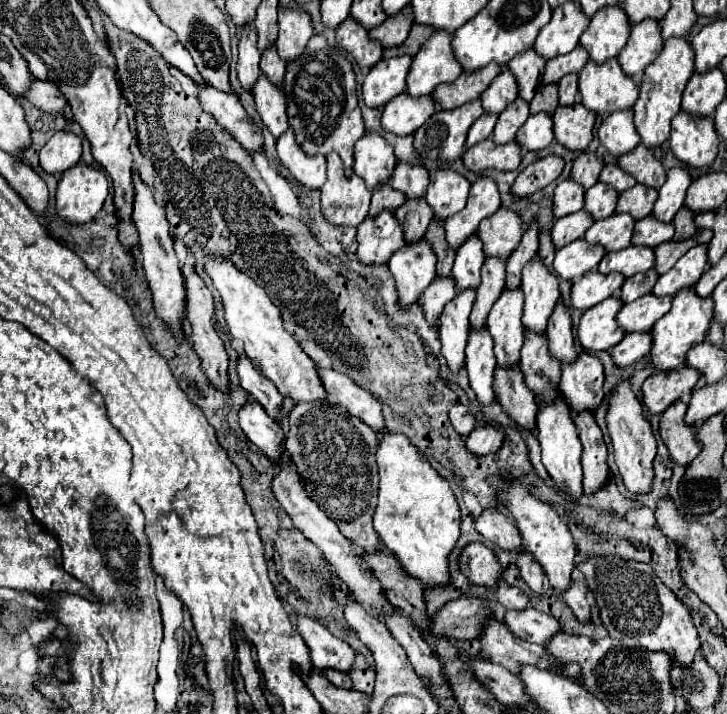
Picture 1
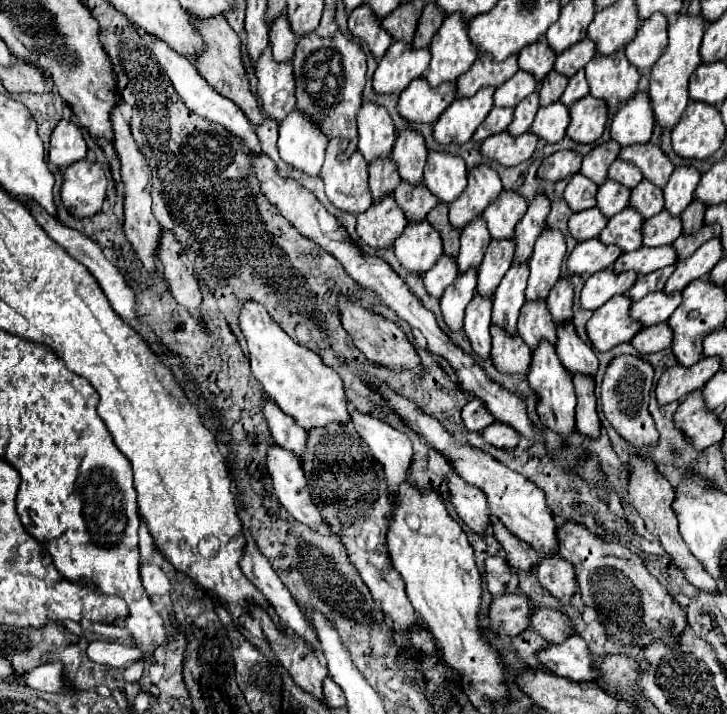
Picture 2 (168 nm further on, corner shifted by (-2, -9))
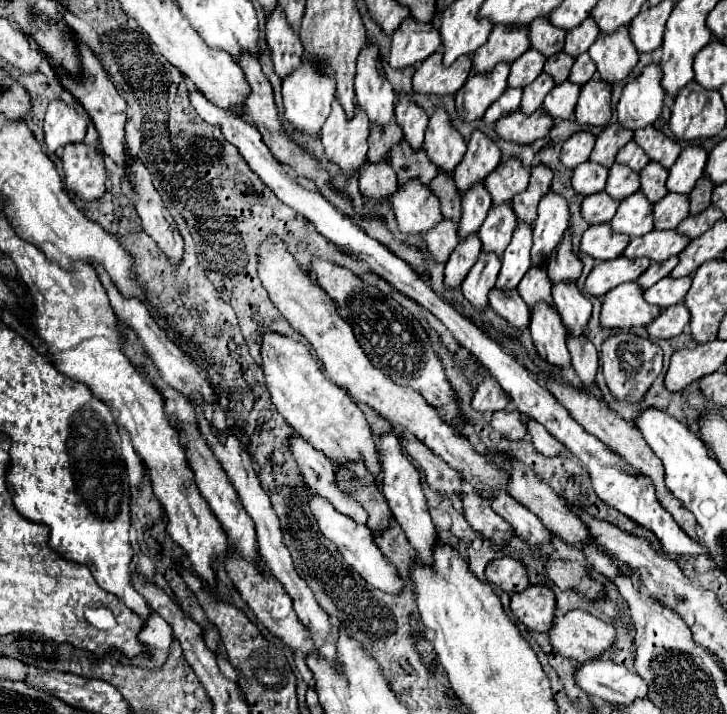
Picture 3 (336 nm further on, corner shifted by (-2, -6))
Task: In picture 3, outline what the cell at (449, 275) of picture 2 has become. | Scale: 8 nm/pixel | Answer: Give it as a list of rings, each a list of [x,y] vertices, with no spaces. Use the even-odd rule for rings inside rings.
[[[440,221],[434,225],[434,229],[428,229],[424,235],[424,241],[428,243],[428,251],[432,257],[440,263],[448,261],[450,253],[458,245],[458,223],[456,221]]]

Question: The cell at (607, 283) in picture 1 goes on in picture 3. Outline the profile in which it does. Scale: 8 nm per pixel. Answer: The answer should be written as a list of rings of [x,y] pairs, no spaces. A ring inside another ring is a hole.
[[[620,255],[610,261],[596,263],[596,267],[590,271],[586,279],[586,293],[602,297],[610,289],[618,287],[620,283],[626,281],[636,281],[650,265],[648,257],[638,257],[638,259],[628,259],[626,255]]]

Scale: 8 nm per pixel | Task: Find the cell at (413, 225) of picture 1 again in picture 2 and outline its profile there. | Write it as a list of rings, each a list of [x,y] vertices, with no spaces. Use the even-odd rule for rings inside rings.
[[[402,182],[394,192],[398,208],[404,212],[408,222],[422,222],[426,220],[428,212],[438,204],[436,196],[428,192],[424,184],[410,186],[408,182]]]

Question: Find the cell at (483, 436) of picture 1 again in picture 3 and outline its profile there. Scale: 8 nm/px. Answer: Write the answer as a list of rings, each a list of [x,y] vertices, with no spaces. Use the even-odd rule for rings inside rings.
[[[512,409],[512,411],[498,411],[492,415],[492,427],[502,437],[510,441],[520,441],[526,435],[526,417]]]

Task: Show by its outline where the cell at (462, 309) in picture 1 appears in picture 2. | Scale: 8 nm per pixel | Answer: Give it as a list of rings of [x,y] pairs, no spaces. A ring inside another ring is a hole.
[[[472,268],[466,274],[460,274],[456,282],[444,292],[440,300],[440,310],[442,310],[444,322],[452,332],[462,332],[466,306],[474,298],[474,290],[476,290],[476,270]]]

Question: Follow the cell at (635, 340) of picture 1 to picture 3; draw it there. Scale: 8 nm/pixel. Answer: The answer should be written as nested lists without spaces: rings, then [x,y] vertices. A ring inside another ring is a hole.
[[[678,303],[674,307],[664,309],[662,315],[648,325],[648,335],[650,339],[672,339],[684,331],[688,321],[690,311],[686,309],[686,305]]]

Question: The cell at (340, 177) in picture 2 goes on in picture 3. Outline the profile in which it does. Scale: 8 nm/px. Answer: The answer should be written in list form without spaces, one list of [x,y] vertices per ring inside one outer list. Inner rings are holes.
[[[334,97],[332,113],[330,113],[330,117],[326,119],[326,123],[324,123],[324,127],[322,127],[322,143],[324,143],[324,149],[326,149],[326,157],[330,157],[332,161],[336,161],[336,163],[342,167],[344,173],[352,175],[354,171],[360,169],[360,165],[362,165],[364,159],[366,159],[366,153],[368,153],[368,131],[370,131],[370,121],[366,121],[366,113],[362,113],[362,109],[358,109],[358,105],[356,105],[354,117],[348,119],[346,113],[344,113],[344,109],[342,109],[342,105],[338,105],[338,99]]]

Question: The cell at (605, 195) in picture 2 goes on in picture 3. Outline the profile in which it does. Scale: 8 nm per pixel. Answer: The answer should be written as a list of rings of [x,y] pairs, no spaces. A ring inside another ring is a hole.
[[[614,163],[610,167],[610,175],[608,175],[608,183],[606,183],[606,193],[612,199],[626,199],[630,197],[634,191],[640,189],[640,175],[634,173],[630,167],[626,165],[618,165]]]

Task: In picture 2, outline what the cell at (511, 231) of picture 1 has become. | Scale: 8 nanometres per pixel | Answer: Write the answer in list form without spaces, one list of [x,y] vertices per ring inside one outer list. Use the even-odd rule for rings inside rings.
[[[506,192],[492,202],[482,218],[488,224],[488,232],[494,240],[512,240],[518,220],[526,214],[526,200],[518,192]]]

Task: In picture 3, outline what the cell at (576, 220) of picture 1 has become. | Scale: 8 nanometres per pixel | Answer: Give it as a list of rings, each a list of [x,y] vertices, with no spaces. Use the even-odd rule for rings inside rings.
[[[600,191],[600,193],[594,193],[594,195],[588,195],[582,203],[582,217],[586,221],[590,221],[592,225],[598,225],[598,223],[608,223],[616,209],[618,209],[618,201],[614,201],[612,197],[608,197],[608,193]]]

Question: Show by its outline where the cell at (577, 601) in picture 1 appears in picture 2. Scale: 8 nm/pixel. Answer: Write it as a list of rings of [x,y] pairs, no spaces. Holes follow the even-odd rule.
[[[558,554],[552,558],[542,556],[542,560],[536,566],[536,576],[540,584],[560,602],[572,600],[572,596],[578,592],[576,574],[574,574],[572,564]]]

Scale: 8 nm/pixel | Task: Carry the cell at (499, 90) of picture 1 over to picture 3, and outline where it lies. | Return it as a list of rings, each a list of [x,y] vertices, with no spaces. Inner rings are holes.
[[[528,49],[526,53],[522,53],[522,57],[518,57],[518,61],[514,61],[512,69],[510,69],[510,77],[508,77],[508,85],[510,87],[526,87],[530,85],[544,69],[544,57],[542,53]]]

